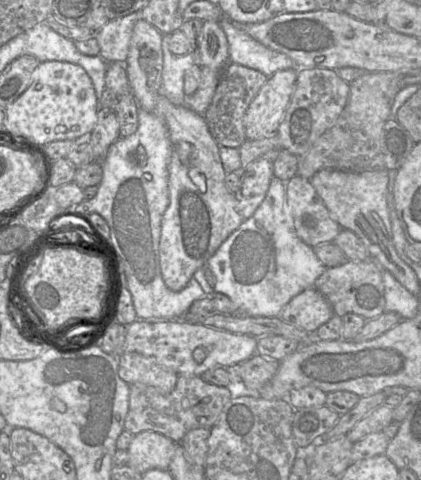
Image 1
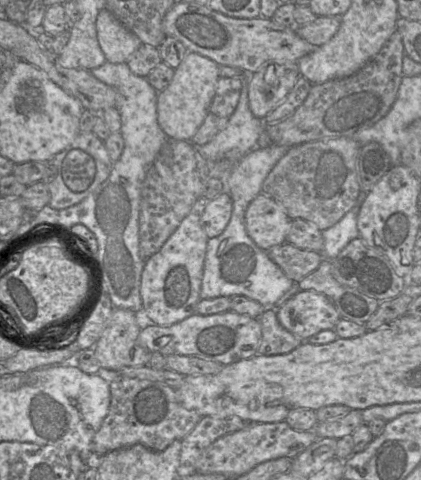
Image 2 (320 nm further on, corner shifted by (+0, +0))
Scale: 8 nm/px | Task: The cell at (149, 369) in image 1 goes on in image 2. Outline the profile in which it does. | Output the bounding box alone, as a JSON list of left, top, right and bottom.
[93,308,151,372]

